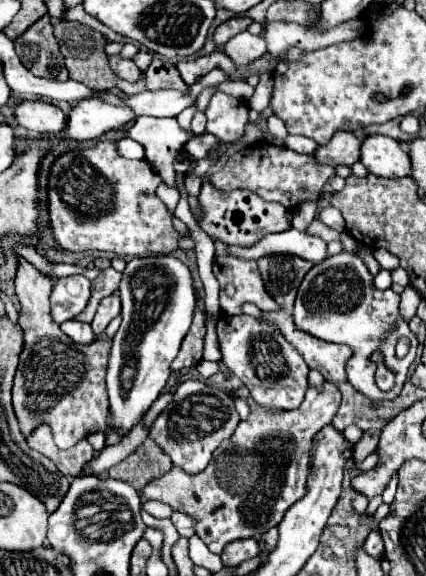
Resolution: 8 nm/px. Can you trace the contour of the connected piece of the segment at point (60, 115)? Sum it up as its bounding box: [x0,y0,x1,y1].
[16,100,66,134]

